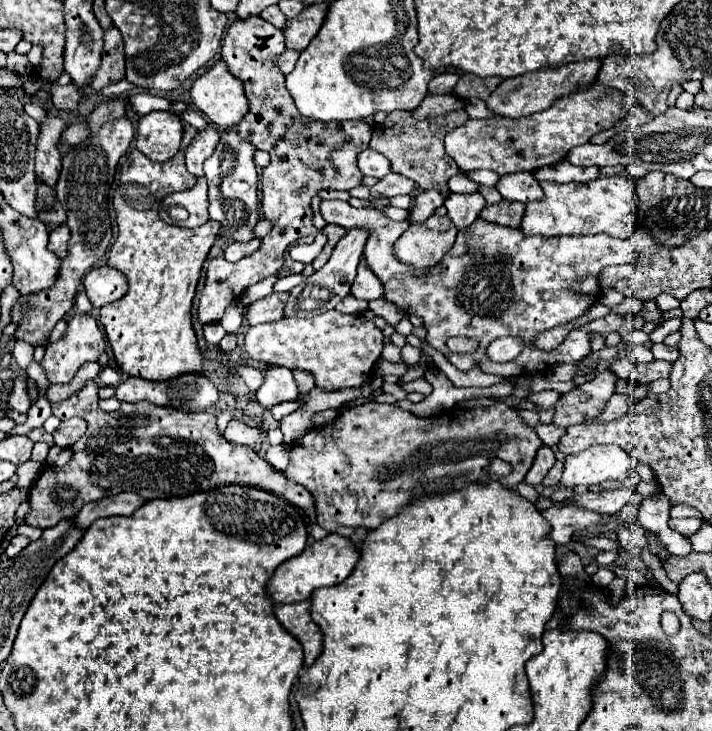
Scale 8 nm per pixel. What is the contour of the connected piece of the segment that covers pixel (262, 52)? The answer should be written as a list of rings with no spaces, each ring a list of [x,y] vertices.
[[[258,15],[236,19],[222,39],[222,59],[230,73],[244,83],[244,93],[250,105],[248,113],[238,123],[238,131],[252,141],[256,149],[270,153],[270,165],[262,171],[262,215],[274,225],[272,231],[262,237],[260,249],[250,257],[236,263],[210,259],[204,291],[198,301],[198,319],[204,325],[220,321],[226,307],[238,299],[246,287],[276,275],[284,265],[284,251],[288,245],[304,235],[318,235],[320,229],[312,223],[310,203],[320,189],[332,187],[350,191],[352,187],[362,185],[364,175],[356,165],[356,157],[368,147],[372,125],[364,121],[314,123],[312,119],[300,117],[300,111],[284,85],[284,75],[276,67],[276,57],[280,57],[286,47],[284,41],[284,33]]]

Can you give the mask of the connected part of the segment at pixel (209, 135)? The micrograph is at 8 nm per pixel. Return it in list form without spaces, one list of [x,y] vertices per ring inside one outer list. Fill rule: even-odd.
[[[206,125],[204,129],[200,129],[194,137],[194,141],[186,147],[186,169],[192,175],[204,175],[202,171],[202,163],[206,157],[210,157],[214,153],[214,145],[218,143],[220,135],[212,125]]]

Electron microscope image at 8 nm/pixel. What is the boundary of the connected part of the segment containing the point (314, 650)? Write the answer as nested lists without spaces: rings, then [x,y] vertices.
[[[300,601],[292,605],[276,605],[276,619],[292,633],[304,647],[304,663],[312,665],[322,651],[322,631],[310,617],[310,601]]]

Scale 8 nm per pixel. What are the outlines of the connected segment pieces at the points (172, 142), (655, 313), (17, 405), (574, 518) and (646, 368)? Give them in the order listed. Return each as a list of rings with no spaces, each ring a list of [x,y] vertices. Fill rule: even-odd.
[[[152,111],[138,121],[136,147],[152,161],[172,159],[182,141],[182,121],[168,111]]]
[[[650,301],[650,303],[644,303],[644,311],[640,313],[646,321],[652,321],[652,323],[660,323],[660,319],[662,319],[662,313],[656,309],[656,303],[654,301]]]
[[[20,373],[14,381],[14,391],[10,393],[8,397],[8,405],[18,411],[18,413],[28,413],[32,401],[28,397],[28,391],[26,391],[26,373]]]
[[[550,507],[546,511],[542,511],[542,515],[548,519],[548,523],[552,525],[550,529],[550,539],[558,545],[566,545],[570,541],[570,537],[576,531],[582,531],[594,523],[604,523],[606,517],[594,511],[586,511],[582,507]]]
[[[650,361],[636,365],[636,381],[650,383],[656,379],[666,379],[670,375],[670,363],[666,361]]]

